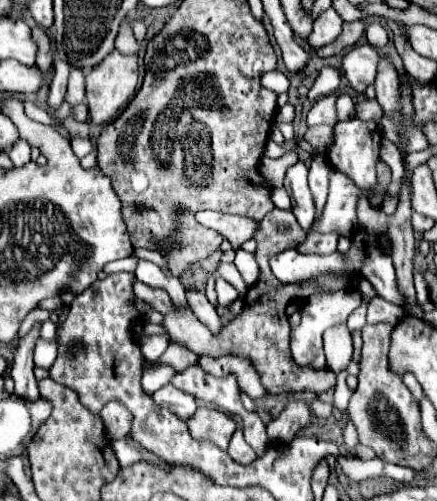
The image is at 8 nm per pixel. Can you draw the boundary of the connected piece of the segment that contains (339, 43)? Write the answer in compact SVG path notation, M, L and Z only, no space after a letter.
M353 21L353 23L343 23L343 31L341 35L317 52L321 58L333 57L337 53L341 53L345 47L353 47L365 33L365 23L363 21Z

